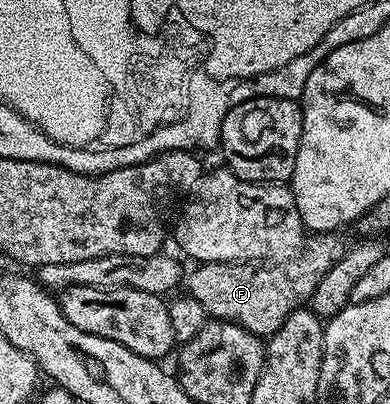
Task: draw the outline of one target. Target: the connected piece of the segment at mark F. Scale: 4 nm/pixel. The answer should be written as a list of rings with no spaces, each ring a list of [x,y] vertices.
[[[332,232],[313,233],[295,256],[271,264],[202,262],[193,265],[193,270],[186,274],[186,293],[202,304],[205,315],[222,322],[237,322],[252,334],[270,336],[290,312],[301,309],[311,299],[322,276],[330,272],[338,257],[336,237]]]

